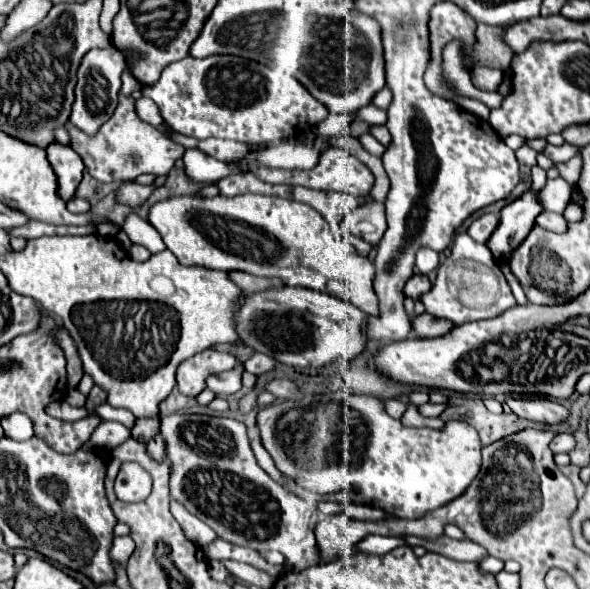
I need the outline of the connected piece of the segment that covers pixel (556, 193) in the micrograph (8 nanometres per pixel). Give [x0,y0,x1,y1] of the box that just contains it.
[537,178,573,214]

